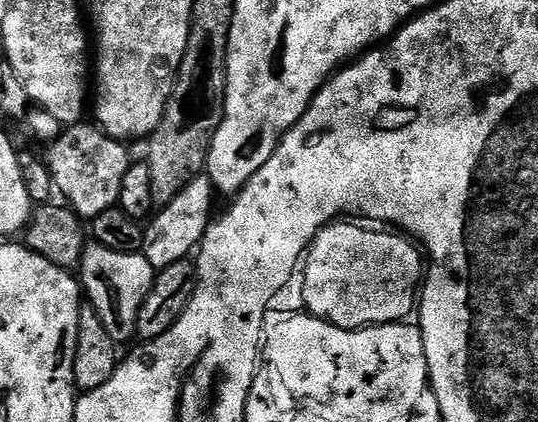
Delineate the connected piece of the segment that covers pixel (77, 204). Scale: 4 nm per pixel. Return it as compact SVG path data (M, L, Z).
M75 124L63 129L62 134L49 143L44 161L54 181L55 191L63 194L65 205L79 218L93 220L100 212L108 212L118 206L120 184L132 165L132 157L125 145L108 137L97 125Z

